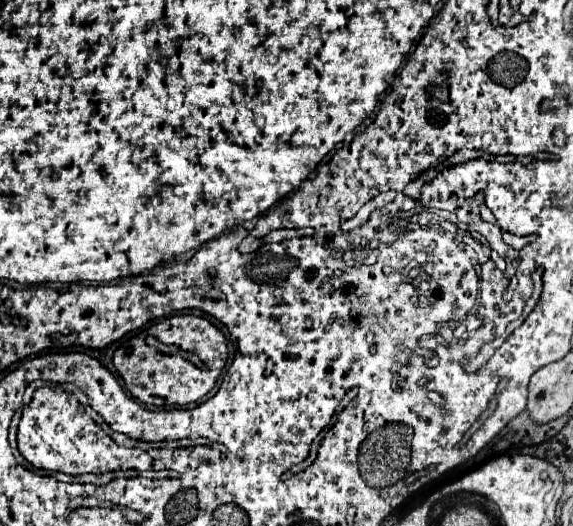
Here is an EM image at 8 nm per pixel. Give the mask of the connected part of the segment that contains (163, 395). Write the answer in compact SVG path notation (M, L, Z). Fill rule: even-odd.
M173 315L131 337L113 355L113 365L131 395L147 405L189 405L205 397L227 363L227 339L205 317Z

